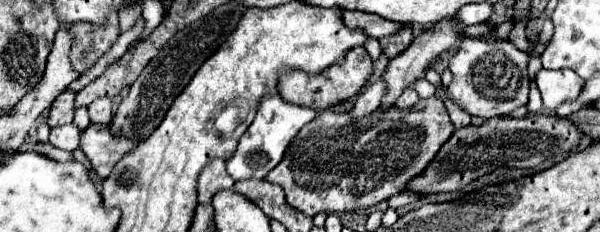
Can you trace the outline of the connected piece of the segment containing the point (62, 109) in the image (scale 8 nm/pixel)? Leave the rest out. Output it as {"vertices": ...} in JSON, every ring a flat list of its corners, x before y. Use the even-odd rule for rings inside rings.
{"vertices":[[63,91,61,95,55,97,55,101,51,103,51,109,49,109,49,119,47,119,47,125,49,127,57,127,57,125,63,125,63,123,71,123,73,121,73,115,75,115,75,91]]}

